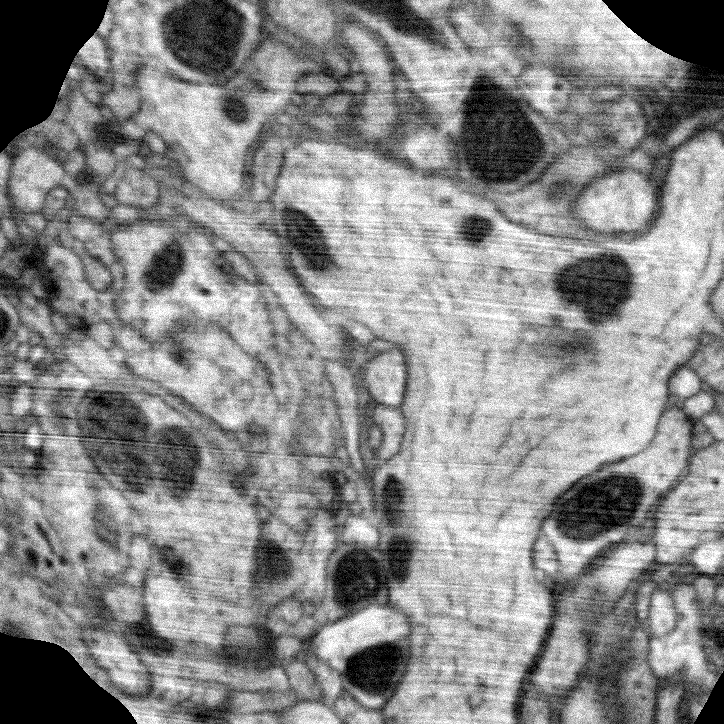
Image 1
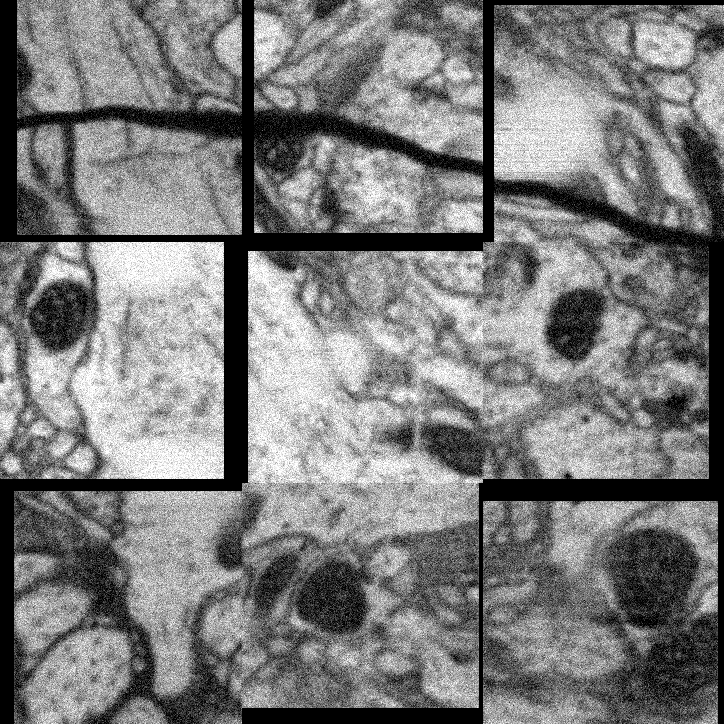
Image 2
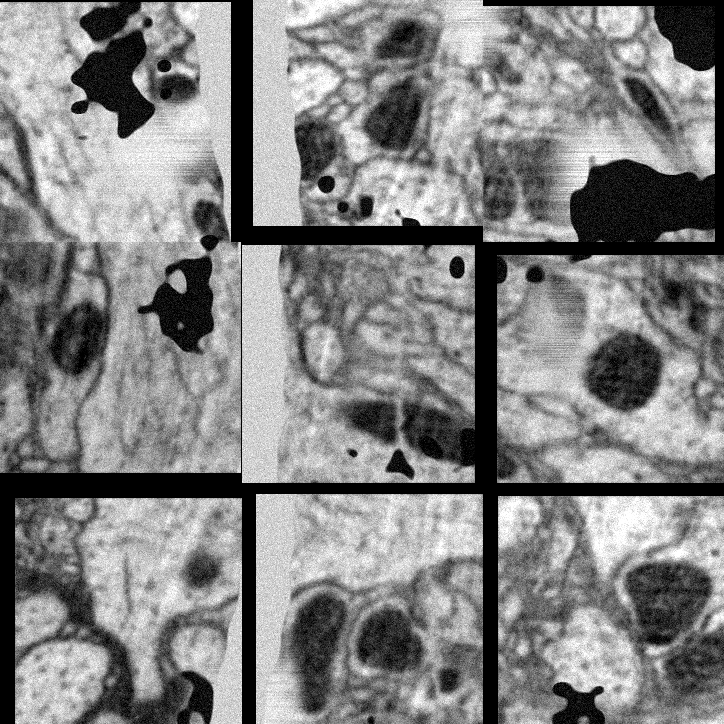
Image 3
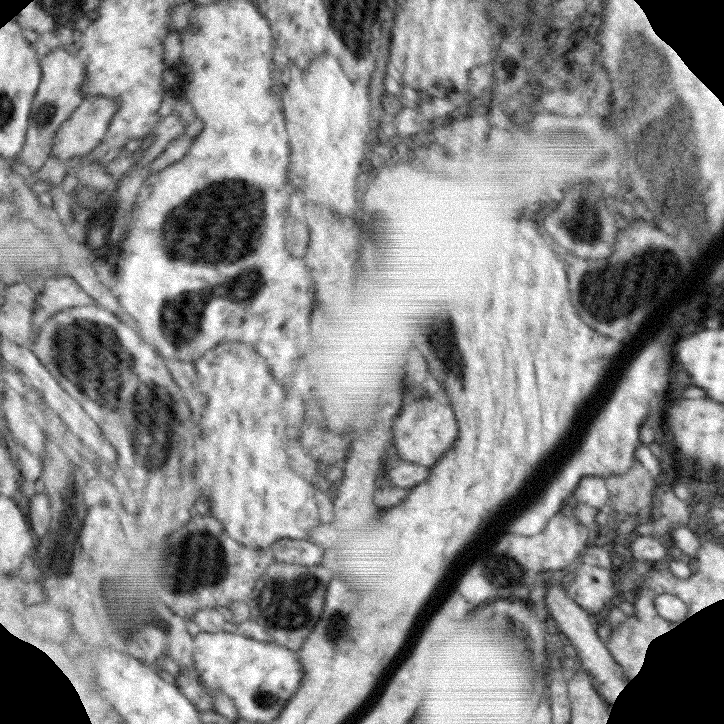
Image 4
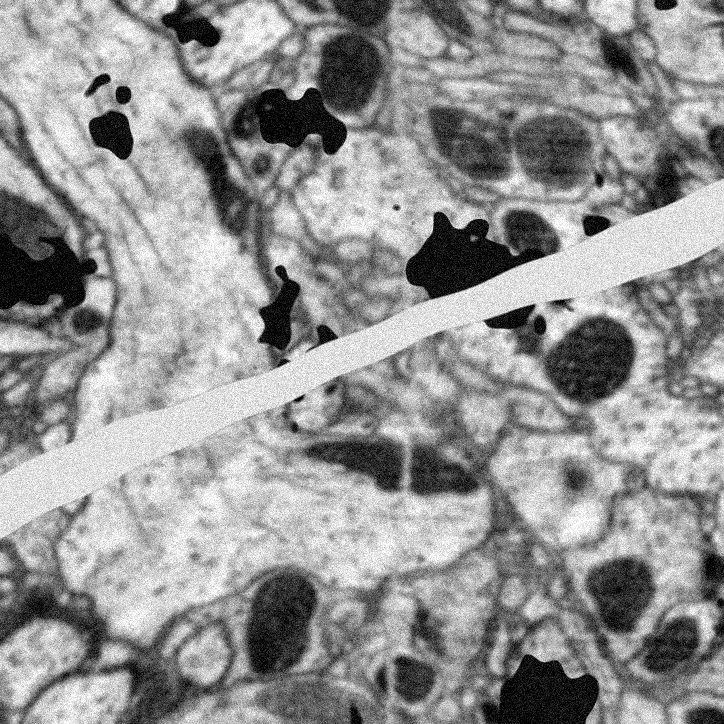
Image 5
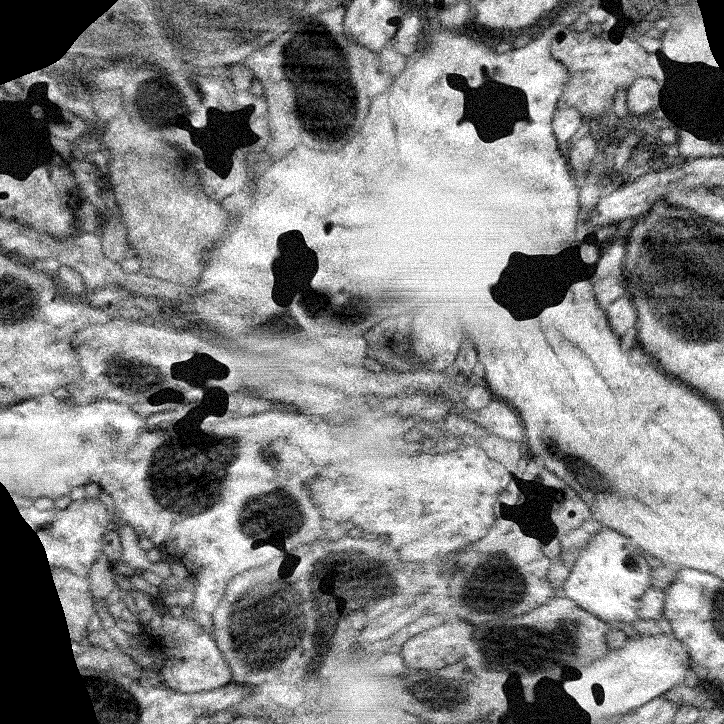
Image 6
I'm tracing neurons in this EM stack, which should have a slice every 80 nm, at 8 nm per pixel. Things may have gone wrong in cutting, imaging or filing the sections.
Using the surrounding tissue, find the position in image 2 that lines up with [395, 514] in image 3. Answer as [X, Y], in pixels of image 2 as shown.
[374, 490]

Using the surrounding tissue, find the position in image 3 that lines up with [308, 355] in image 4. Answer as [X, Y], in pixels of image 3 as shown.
[423, 329]

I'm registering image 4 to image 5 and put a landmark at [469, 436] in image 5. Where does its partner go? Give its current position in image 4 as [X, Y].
[354, 260]

